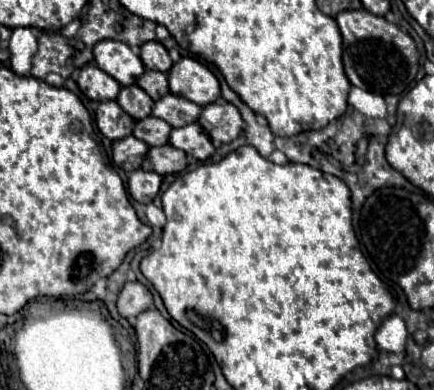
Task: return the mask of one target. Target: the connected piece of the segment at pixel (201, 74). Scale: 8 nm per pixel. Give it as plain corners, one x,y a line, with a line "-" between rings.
182,57
168,71
170,91
182,95
200,107
214,103
220,97
220,83
216,75
192,57

